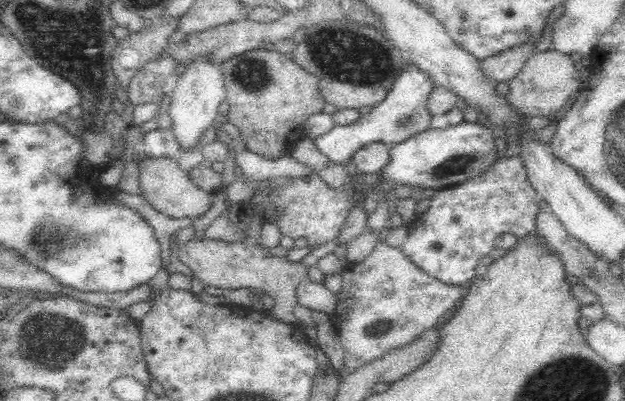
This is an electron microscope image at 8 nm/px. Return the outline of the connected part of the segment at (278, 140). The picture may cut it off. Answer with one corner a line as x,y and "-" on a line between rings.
257,48
233,55
222,63
226,84
227,123
235,125
245,139
247,149
266,159
289,155
297,139
304,137
307,119
323,112
325,100
316,73
296,63
293,53

